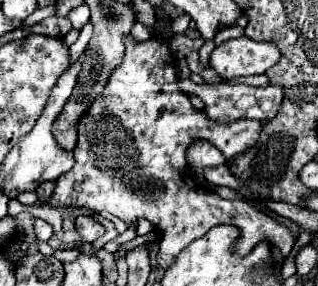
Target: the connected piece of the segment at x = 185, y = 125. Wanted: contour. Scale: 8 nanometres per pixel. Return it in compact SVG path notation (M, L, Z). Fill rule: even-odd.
M131 35L125 37L125 45L127 45L127 51L125 51L123 63L109 77L103 97L99 97L91 105L91 109L83 115L83 119L79 121L79 143L73 151L73 155L77 159L75 167L57 179L51 199L45 203L45 205L59 209L61 219L63 219L63 229L65 231L75 229L77 215L67 209L91 209L95 213L109 211L111 215L123 219L127 225L131 225L139 217L143 217L161 231L159 265L163 269L167 269L177 259L177 255L183 251L183 247L187 247L191 241L195 241L197 237L205 235L211 227L221 225L221 223L235 225L241 231L241 239L233 245L235 255L247 255L249 251L253 251L253 247L257 243L271 241L281 249L283 257L287 257L295 245L295 237L287 225L281 225L275 219L271 219L269 215L257 211L241 197L223 199L213 191L197 191L185 181L185 149L187 149L187 145L193 143L193 139L205 137L209 143L213 143L225 155L226 163L229 163L235 155L249 151L249 147L253 147L253 143L258 142L261 123L251 121L251 119L239 119L233 123L211 121L203 111L197 111L191 105L189 95L185 95L179 89L175 59L169 51L169 45L159 43L157 39L149 39L145 43L135 43L131 39Z

